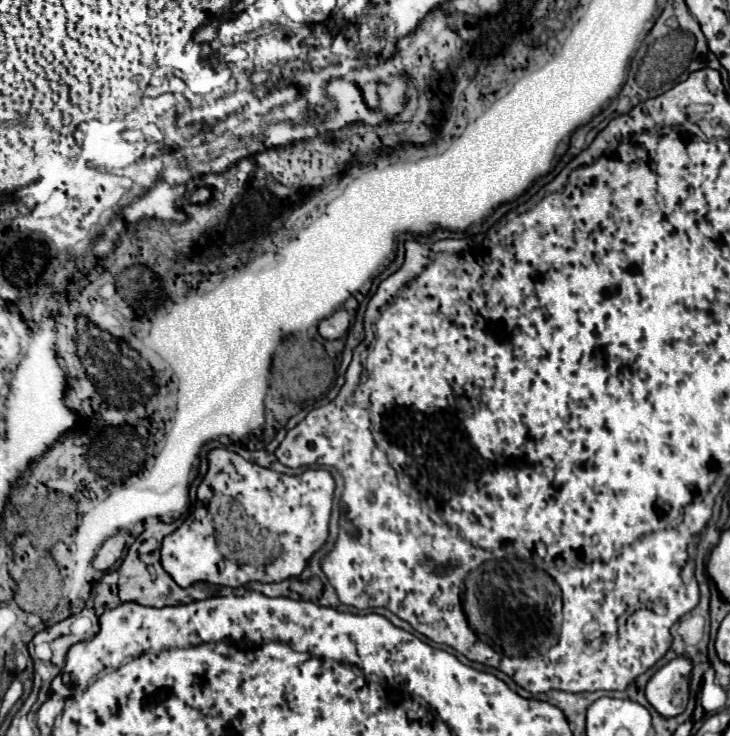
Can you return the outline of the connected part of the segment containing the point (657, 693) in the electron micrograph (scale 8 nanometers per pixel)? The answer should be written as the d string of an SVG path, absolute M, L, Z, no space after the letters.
M676 657L660 667L648 681L646 697L662 717L676 717L686 709L690 671L692 661L688 657Z

